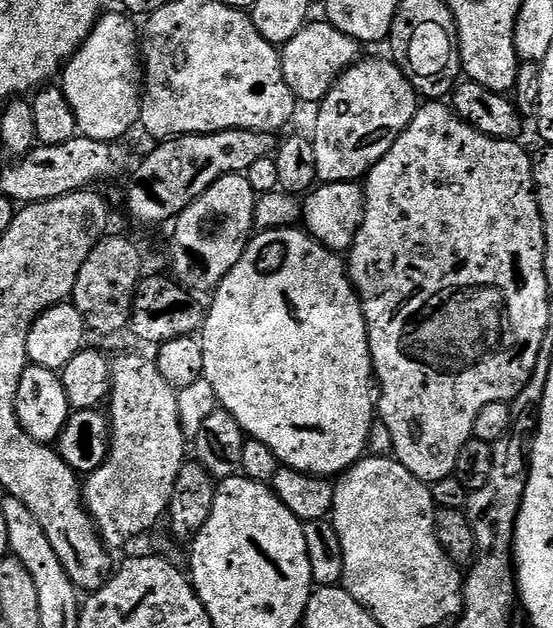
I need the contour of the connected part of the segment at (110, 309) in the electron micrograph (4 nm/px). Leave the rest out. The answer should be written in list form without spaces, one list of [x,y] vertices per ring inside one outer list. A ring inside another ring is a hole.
[[[111,235],[94,245],[90,257],[86,257],[86,265],[82,265],[78,273],[78,281],[74,281],[70,296],[72,306],[82,313],[85,328],[100,335],[116,335],[131,324],[136,287],[142,278],[139,249],[128,239]]]

